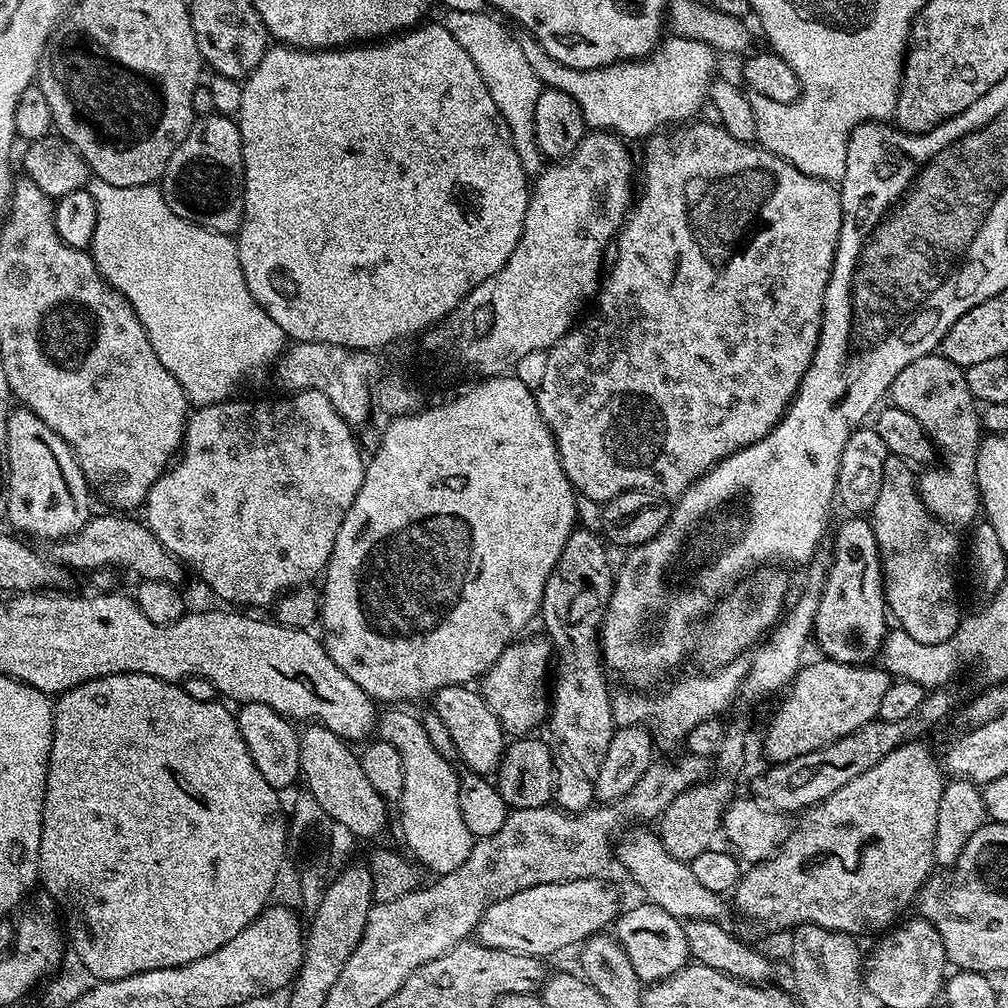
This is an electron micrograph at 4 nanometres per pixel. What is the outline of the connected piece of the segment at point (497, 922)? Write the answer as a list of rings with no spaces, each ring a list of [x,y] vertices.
[[[591,876],[570,882],[550,882],[530,886],[518,894],[510,894],[510,898],[502,898],[502,902],[494,902],[494,906],[482,914],[474,936],[479,943],[494,950],[549,958],[563,948],[575,949],[589,936],[603,933],[621,908],[615,890],[604,878]]]

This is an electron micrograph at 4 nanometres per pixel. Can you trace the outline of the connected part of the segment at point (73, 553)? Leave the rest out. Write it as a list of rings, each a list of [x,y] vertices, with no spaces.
[[[112,514],[116,516],[93,515],[73,536],[67,536],[65,540],[53,543],[50,551],[51,559],[57,564],[67,566],[69,569],[92,568],[91,570],[104,570],[116,568],[129,568],[140,580],[165,580],[174,585],[181,583],[180,579],[186,575],[176,557],[171,556],[158,542],[158,538],[147,523],[139,519],[131,520],[128,514]]]

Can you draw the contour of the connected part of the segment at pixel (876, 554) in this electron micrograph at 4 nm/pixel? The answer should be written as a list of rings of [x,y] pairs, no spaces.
[[[844,518],[840,524],[840,529],[836,532],[836,541],[832,544],[832,560],[828,564],[828,574],[824,577],[824,587],[820,589],[820,601],[818,602],[818,614],[816,615],[816,627],[814,629],[815,643],[820,643],[820,648],[825,657],[830,660],[837,660],[843,664],[858,664],[868,666],[873,663],[872,660],[881,655],[884,647],[884,638],[890,631],[890,616],[886,611],[886,601],[884,598],[884,573],[880,566],[880,551],[878,550],[878,542],[874,538],[874,530],[872,529],[872,521],[868,518]]]

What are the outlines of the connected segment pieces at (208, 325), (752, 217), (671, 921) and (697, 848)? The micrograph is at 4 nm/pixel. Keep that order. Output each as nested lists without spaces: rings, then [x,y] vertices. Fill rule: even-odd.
[[[92,178],[89,179],[86,187],[89,194],[94,198],[98,210],[98,218],[94,222],[94,238],[90,249],[92,261],[96,263],[105,280],[113,288],[117,288],[130,302],[130,306],[138,314],[138,318],[150,338],[150,346],[154,346],[154,354],[158,354],[158,362],[162,362],[162,366],[166,366],[166,370],[170,370],[170,374],[174,374],[174,378],[178,380],[182,390],[188,395],[189,405],[201,408],[207,404],[220,404],[235,393],[232,391],[251,372],[256,372],[259,368],[266,367],[267,364],[268,367],[275,365],[285,351],[286,337],[282,326],[278,326],[278,322],[274,322],[274,318],[270,318],[270,314],[266,314],[266,310],[254,298],[254,294],[250,294],[250,286],[246,286],[246,278],[242,274],[236,242],[232,236],[223,236],[221,232],[215,232],[209,228],[198,226],[189,220],[178,218],[178,214],[174,214],[174,210],[170,210],[170,206],[166,206],[166,198],[156,184],[110,186],[110,182],[102,182]]]
[[[688,122],[675,130],[660,130],[647,137],[645,144],[648,145],[644,148],[644,189],[641,192],[639,189],[638,199],[629,211],[628,219],[624,221],[624,227],[620,229],[614,241],[616,261],[613,262],[612,269],[610,269],[610,264],[606,272],[606,279],[598,289],[598,299],[595,301],[595,304],[597,303],[596,309],[593,310],[592,317],[589,320],[581,319],[579,323],[568,329],[568,333],[554,347],[548,349],[546,374],[542,377],[542,386],[538,386],[534,390],[538,410],[542,414],[542,418],[548,423],[548,428],[552,431],[552,436],[556,440],[556,449],[560,452],[562,470],[566,470],[566,478],[570,478],[572,487],[576,489],[581,497],[586,499],[607,502],[628,491],[652,492],[654,495],[663,498],[679,498],[693,482],[705,476],[720,460],[724,460],[730,454],[758,442],[766,434],[770,434],[770,430],[774,430],[776,423],[784,416],[784,411],[792,405],[792,400],[796,397],[796,391],[800,388],[802,378],[814,358],[814,350],[818,346],[822,314],[824,313],[824,295],[826,294],[826,286],[832,277],[836,247],[842,230],[842,202],[840,201],[839,187],[831,180],[823,180],[798,170],[791,162],[783,160],[778,154],[768,151],[759,143],[734,138],[727,130],[720,127],[719,123],[696,123]]]
[[[643,902],[637,908],[621,911],[614,920],[614,938],[626,950],[626,958],[630,958],[630,966],[634,966],[634,974],[648,986],[657,981],[670,978],[689,963],[690,953],[684,924],[675,916],[666,914],[658,905]]]
[[[715,776],[678,794],[678,798],[674,798],[674,802],[670,802],[670,806],[666,806],[666,810],[660,815],[658,821],[660,841],[664,849],[678,860],[691,862],[698,858],[698,854],[713,847],[715,840],[712,839],[721,831],[724,812],[732,803],[734,793],[730,777]]]

